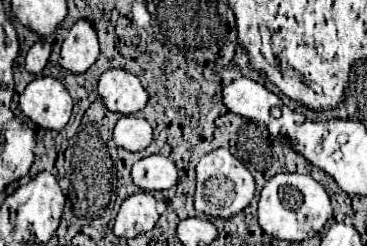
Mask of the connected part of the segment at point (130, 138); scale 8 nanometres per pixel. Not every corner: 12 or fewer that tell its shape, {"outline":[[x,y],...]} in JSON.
{"outline":[[121,116],[113,130],[119,148],[141,152],[153,128],[137,116]]}

